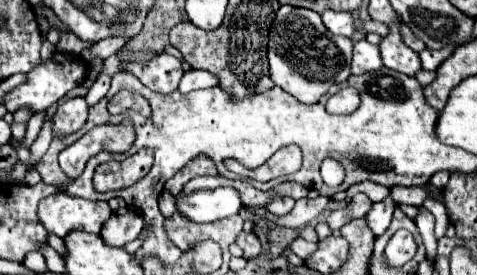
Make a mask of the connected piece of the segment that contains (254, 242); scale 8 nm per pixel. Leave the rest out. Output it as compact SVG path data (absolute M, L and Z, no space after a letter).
M242 232L236 238L236 244L244 250L244 258L256 258L260 254L260 240L256 234L246 234Z

